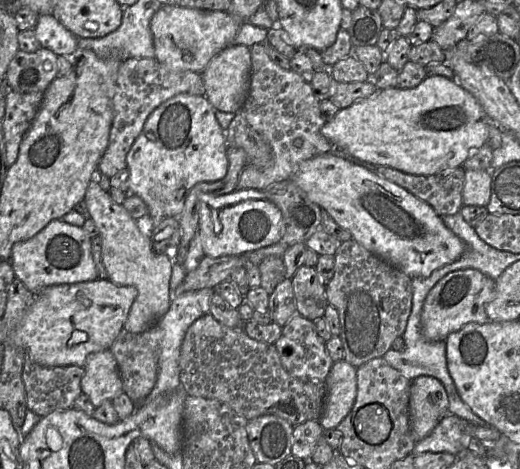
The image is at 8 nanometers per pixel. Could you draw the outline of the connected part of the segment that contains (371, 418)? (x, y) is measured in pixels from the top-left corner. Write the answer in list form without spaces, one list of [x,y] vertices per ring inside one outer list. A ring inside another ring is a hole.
[[[379,403],[363,406],[354,418],[358,437],[371,445],[383,443],[392,430],[392,422],[386,408]]]

